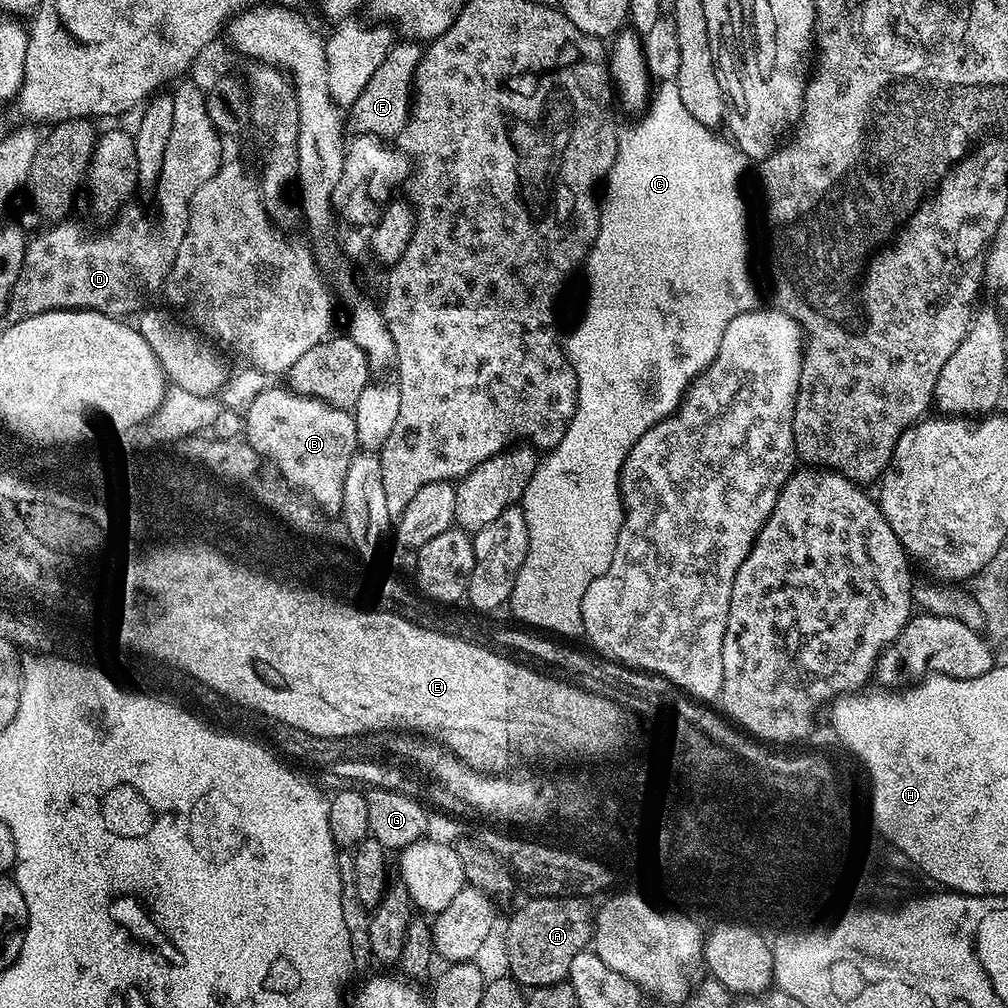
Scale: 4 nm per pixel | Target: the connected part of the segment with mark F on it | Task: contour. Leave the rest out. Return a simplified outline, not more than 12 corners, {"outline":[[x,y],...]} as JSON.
{"outline":[[393,43],[347,109],[356,136],[407,122],[422,48]]}

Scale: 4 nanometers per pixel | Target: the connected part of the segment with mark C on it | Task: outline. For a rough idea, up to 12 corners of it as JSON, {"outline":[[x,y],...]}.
{"outline":[[675,82],[620,132],[522,501],[521,625],[583,633],[620,471],[758,307],[750,161]]}

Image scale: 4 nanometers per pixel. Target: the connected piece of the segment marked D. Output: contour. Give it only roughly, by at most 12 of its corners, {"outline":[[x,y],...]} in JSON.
{"outline":[[175,89],[154,189],[105,236],[57,223],[11,307],[128,318],[163,289],[194,194],[222,163],[205,97]]}

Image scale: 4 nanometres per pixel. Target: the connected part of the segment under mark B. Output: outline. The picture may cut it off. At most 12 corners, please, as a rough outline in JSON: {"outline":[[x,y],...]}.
{"outline":[[269,386],[243,439],[321,513],[339,513],[355,418]]}

